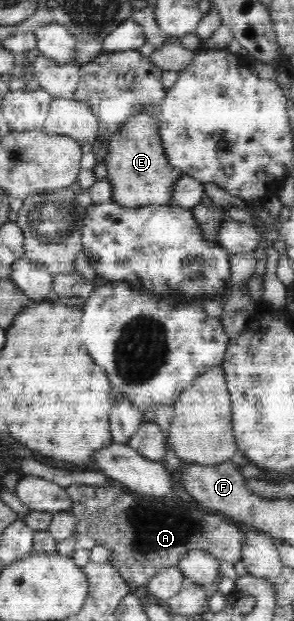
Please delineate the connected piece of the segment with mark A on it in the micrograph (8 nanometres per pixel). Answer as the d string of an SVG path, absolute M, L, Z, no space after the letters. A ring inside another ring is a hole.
M113 482L112 486L93 486L87 484L73 484L65 487L67 494L71 496L73 505L70 512L77 517L78 522L75 525L74 532L79 534L87 534L95 539L96 545L107 547L112 552L109 563L116 567L124 581L134 593L141 593L147 589L151 579L157 573L161 573L167 567L178 566L179 561L183 559L189 551L205 551L221 561L236 564L241 560L242 548L244 545L243 537L248 533L247 528L243 528L237 523L229 523L224 516L210 514L203 508L196 510L187 509L187 517L185 517L185 509L183 507L167 507L162 504L160 499L154 499L144 494L131 493L122 485Z

